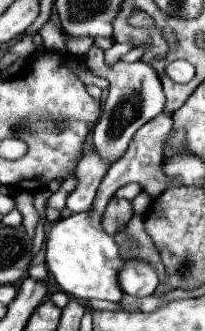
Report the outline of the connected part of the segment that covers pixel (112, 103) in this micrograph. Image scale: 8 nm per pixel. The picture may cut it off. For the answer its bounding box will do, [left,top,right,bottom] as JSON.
[86,43,164,163]

